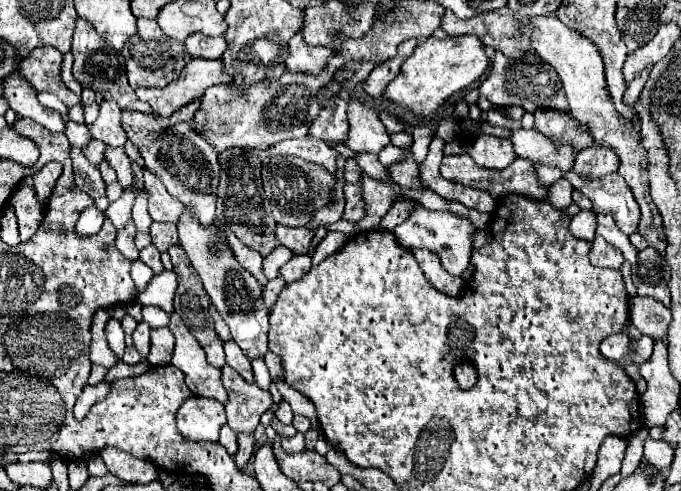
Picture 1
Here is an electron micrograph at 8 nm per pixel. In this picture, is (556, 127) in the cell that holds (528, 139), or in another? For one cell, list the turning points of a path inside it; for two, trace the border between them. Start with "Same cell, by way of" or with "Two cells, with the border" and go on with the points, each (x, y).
Two cells, with the border (534, 127), (538, 132), (541, 132), (544, 136), (552, 137), (558, 144), (571, 144), (577, 153)

